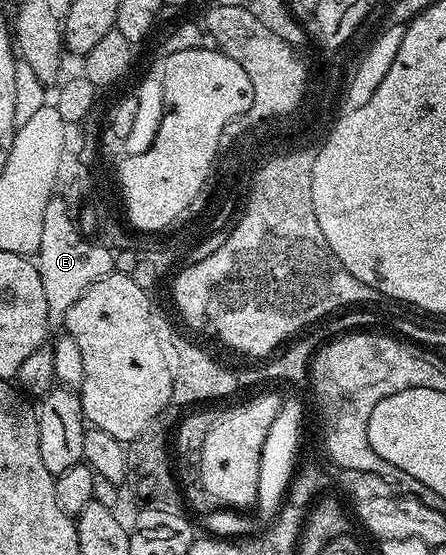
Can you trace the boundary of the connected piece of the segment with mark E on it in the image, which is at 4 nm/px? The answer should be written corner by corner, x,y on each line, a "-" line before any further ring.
54,194
47,202
45,215
42,218
41,244
36,253
36,263
46,295
48,316
52,320
63,319
81,292
88,290
98,279
113,273
114,269
113,251
83,236
75,217
72,214
70,216
67,205
69,205
67,199
60,194

